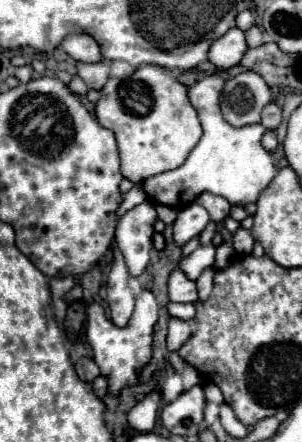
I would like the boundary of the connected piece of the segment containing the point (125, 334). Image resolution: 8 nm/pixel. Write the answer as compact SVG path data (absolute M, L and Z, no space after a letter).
M149 290L139 292L135 312L125 328L117 328L101 304L87 308L87 340L93 348L93 360L101 368L101 374L109 378L109 392L119 394L123 386L137 382L137 372L149 362L151 356L151 334L157 322L157 300Z

